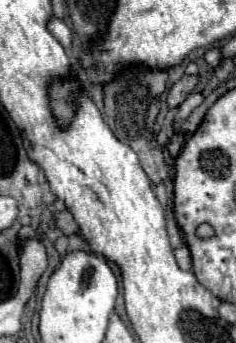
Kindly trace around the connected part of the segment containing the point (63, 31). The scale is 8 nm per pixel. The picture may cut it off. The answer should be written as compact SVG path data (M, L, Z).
M53 18L53 20L49 22L49 32L63 44L63 48L71 48L71 40L73 40L73 36L71 36L71 30L67 28L67 24L65 24L63 20Z

